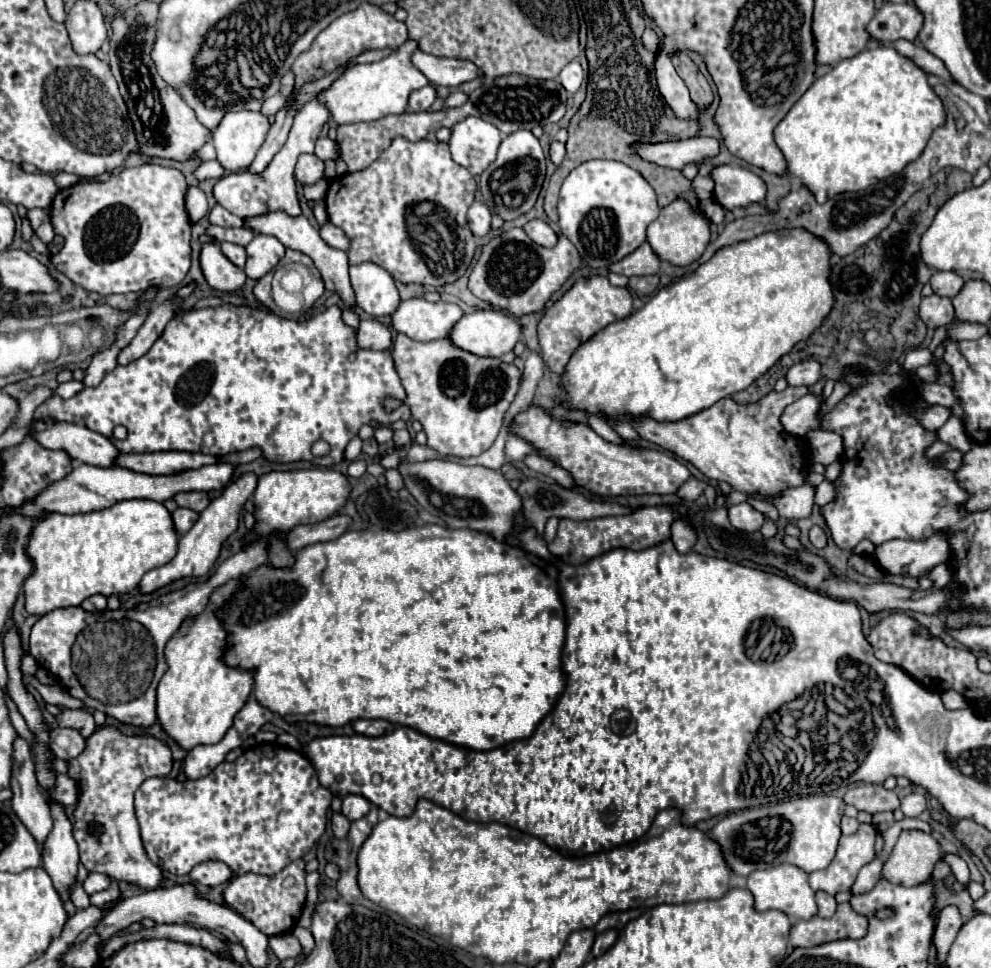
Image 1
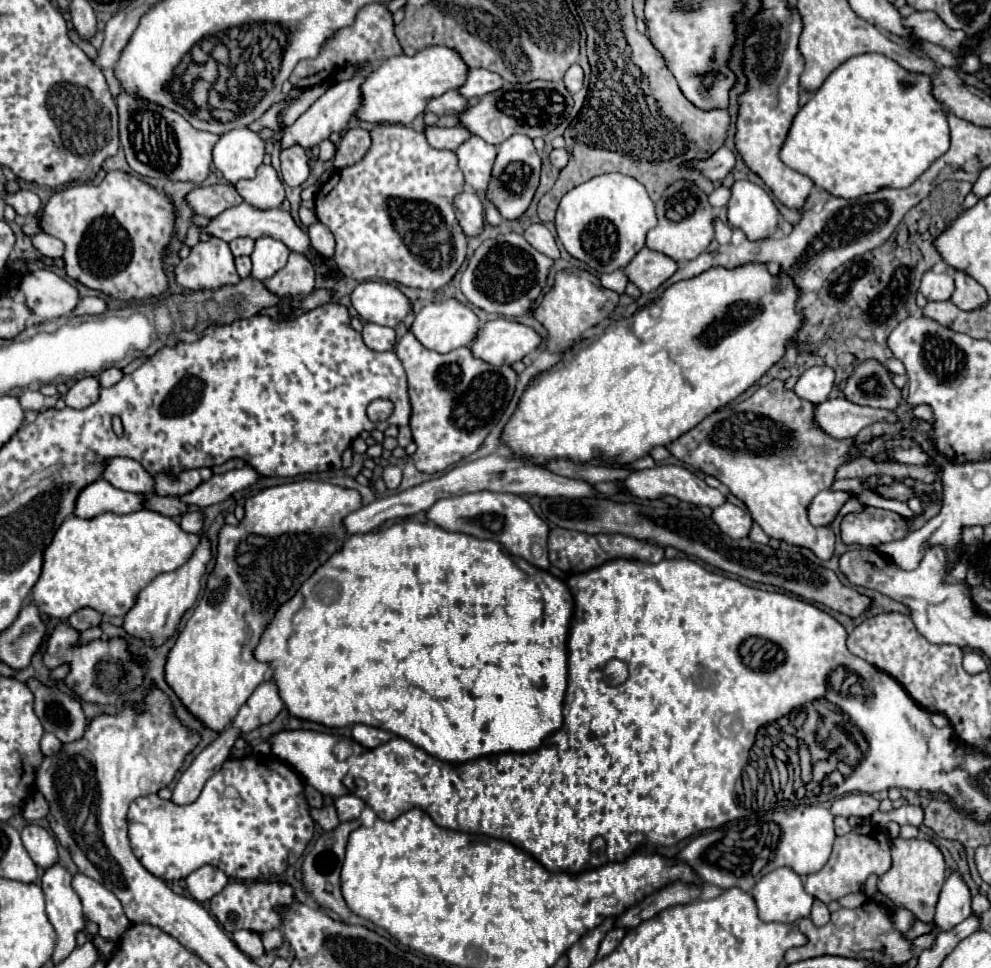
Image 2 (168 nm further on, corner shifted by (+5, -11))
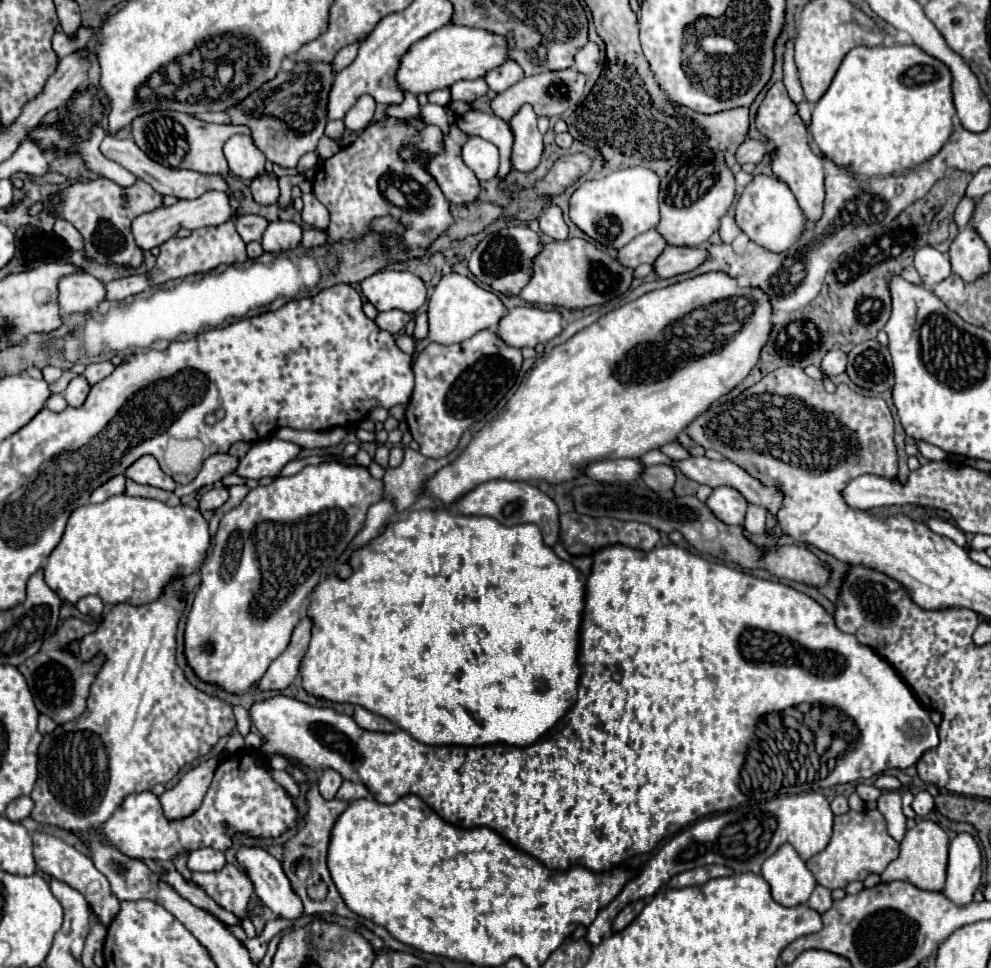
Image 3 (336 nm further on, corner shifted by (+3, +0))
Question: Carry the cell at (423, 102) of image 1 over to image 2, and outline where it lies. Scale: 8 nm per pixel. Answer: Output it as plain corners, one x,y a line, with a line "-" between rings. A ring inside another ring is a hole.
448,91
442,97
436,97
428,103
426,111
436,115
460,115
468,109
468,99
462,97
458,91

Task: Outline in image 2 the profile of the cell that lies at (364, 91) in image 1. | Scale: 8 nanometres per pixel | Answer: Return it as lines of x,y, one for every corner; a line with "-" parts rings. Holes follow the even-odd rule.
434,45
420,49
416,55
398,55
380,63
362,85
362,105
358,119
368,123
402,123
408,125
416,115
424,113
428,101
444,95
446,91
458,89
466,83
468,65
460,59
460,53
452,47

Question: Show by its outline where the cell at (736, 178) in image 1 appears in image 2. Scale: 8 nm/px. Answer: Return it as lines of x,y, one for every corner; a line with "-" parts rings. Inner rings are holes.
736,181
728,203
728,221
742,229
750,241
768,239
778,231
780,213
770,195
756,183

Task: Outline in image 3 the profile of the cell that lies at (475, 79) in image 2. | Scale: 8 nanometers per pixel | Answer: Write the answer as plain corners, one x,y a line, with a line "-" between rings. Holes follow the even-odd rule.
508,60
508,62
500,64
498,68
492,68
492,70
484,76
484,80
486,80
486,84
490,86
490,90
494,90
494,92
504,92
510,84
518,82
522,76
524,76
522,68
518,68
518,64
514,64
512,60

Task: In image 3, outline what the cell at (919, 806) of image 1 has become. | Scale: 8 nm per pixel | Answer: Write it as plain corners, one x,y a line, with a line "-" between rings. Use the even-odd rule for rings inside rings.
926,790
918,792
918,794
914,796
912,810
914,810
918,816
926,816
926,814
930,814
930,812
934,810
934,798
932,798

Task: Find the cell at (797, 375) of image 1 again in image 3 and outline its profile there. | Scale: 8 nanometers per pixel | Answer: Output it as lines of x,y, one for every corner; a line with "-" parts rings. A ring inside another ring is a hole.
830,350
820,364
820,370
824,374
824,378
832,378
838,376
846,370
846,354
842,350

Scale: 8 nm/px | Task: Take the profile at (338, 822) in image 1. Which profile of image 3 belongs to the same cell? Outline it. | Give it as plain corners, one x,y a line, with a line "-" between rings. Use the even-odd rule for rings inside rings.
322,770
320,772
322,778
320,778
320,784
318,784
318,790
322,794
324,800
334,800
340,784
342,784
342,776
334,770

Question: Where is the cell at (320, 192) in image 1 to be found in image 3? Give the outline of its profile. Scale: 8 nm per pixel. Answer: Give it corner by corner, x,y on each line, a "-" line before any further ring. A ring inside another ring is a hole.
313,193
302,194
304,207
302,209
302,220
308,226
314,226
318,230
326,230
328,228
328,210
324,204
318,202
318,198

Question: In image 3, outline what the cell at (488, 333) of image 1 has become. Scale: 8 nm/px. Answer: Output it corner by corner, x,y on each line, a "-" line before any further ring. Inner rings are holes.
524,306
524,308
512,308
508,310
502,320
498,322
498,338
512,346
512,348
524,348
524,346
536,346
546,344
554,336
558,336
562,330
562,318
554,310
540,310
536,306

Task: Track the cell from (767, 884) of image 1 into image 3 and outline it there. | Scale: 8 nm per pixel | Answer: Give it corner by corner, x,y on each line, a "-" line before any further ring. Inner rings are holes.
784,844
762,864
762,878
770,884
772,898
782,906
806,904
816,886
806,862
790,844

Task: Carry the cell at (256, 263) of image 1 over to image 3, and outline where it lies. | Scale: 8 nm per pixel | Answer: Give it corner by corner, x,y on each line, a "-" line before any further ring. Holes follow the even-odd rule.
270,222
264,236
262,236
262,248
264,252
272,252
272,254
278,254
278,252
286,252
286,250
292,250
300,244
300,238
302,238
302,228
294,222

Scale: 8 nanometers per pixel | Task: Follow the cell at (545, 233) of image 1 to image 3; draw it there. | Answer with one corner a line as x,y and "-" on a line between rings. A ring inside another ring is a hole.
558,206
546,208
540,214
538,222
540,222
540,230
546,236
550,236
552,240
566,240
568,238
568,226
566,226
566,222
562,218
562,210

